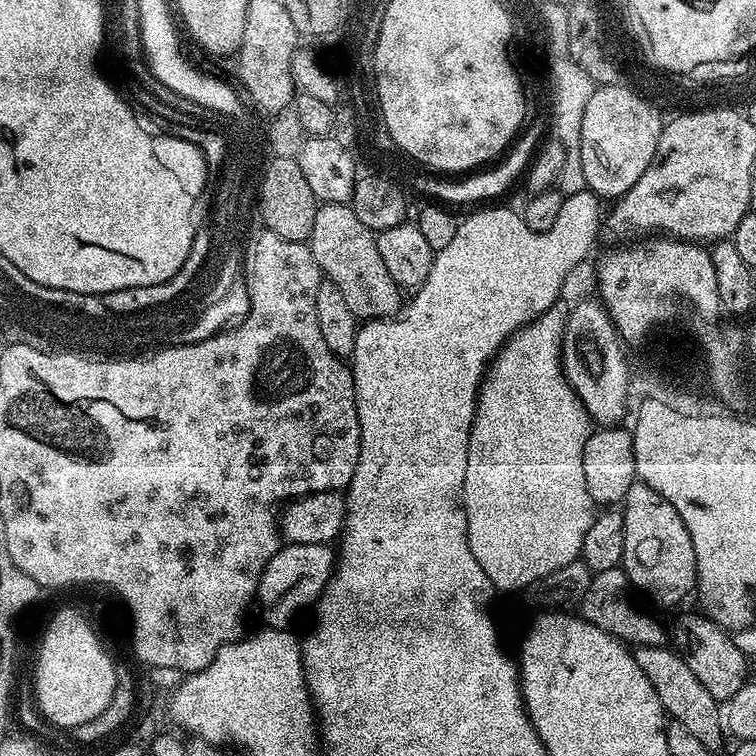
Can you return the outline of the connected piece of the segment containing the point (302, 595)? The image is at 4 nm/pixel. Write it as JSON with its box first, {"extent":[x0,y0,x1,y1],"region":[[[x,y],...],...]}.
{"extent":[255,543,334,629],"region":[[[285,543],[266,562],[256,587],[255,599],[260,600],[260,612],[268,628],[291,629],[292,619],[303,608],[311,609],[324,593],[328,579],[332,577],[334,552],[327,544]]]}

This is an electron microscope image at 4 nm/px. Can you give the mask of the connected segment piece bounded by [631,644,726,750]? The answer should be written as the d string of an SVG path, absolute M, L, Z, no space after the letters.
M641 644L631 649L634 662L638 662L638 670L646 674L646 679L650 686L654 686L654 694L658 694L660 704L665 713L673 721L684 724L686 730L690 730L699 742L709 750L716 750L724 744L726 728L722 723L721 705L698 682L698 677L694 675L694 670L686 666L686 662L676 651L668 646L657 646L655 644Z

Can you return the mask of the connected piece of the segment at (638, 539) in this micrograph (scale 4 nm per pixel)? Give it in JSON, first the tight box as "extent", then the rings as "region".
{"extent":[622,482,697,608],"region":[[[635,482],[622,501],[622,511],[626,522],[626,546],[622,567],[633,589],[645,592],[656,604],[672,608],[688,596],[688,591],[697,587],[694,542],[678,518],[678,510],[662,498],[650,486]]]}

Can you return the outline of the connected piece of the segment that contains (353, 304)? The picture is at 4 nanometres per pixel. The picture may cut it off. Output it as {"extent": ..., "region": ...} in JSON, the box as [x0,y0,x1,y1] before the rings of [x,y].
{"extent":[306,203,402,322],"region":[[[321,203],[314,214],[314,230],[308,236],[306,243],[311,248],[314,262],[318,262],[321,273],[331,284],[338,286],[338,290],[342,290],[342,299],[349,304],[357,321],[367,322],[381,318],[392,318],[401,311],[402,289],[396,285],[394,278],[390,278],[390,274],[386,271],[386,265],[382,263],[382,258],[378,255],[374,232],[358,220],[358,216],[348,204]]]}

